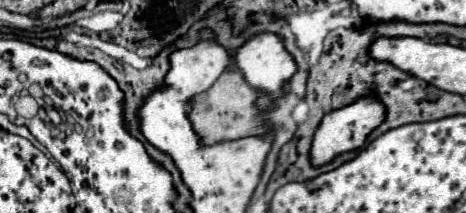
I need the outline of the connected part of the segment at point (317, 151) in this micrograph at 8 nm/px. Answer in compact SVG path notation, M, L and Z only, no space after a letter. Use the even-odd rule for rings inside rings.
M356 99L356 103L348 103L348 107L330 111L328 115L324 115L312 139L312 151L310 151L312 167L316 169L324 167L342 153L358 151L366 143L368 135L376 127L380 127L380 123L384 123L384 103L380 103L380 99Z

